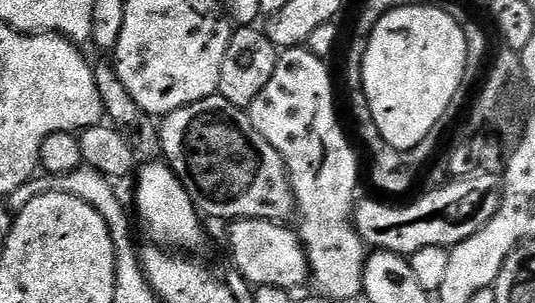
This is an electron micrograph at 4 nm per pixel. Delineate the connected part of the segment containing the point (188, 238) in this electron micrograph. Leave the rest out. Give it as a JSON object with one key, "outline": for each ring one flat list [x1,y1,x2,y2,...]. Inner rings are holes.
{"outline":[[166,161,147,162,138,167,135,182,135,206,139,209,139,218,147,229,152,243,174,248,179,252,195,252,203,242,203,222,200,211,183,187,182,180]]}

